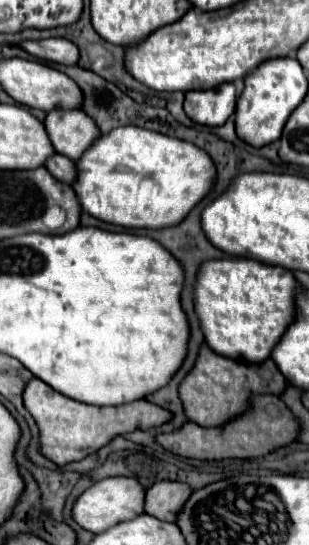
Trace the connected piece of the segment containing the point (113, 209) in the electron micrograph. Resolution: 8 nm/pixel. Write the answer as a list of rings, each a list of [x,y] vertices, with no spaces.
[[[132,125],[118,127],[96,139],[76,161],[76,169],[78,181],[72,187],[82,209],[96,219],[130,229],[178,225],[212,191],[216,181],[216,165],[204,149]]]

